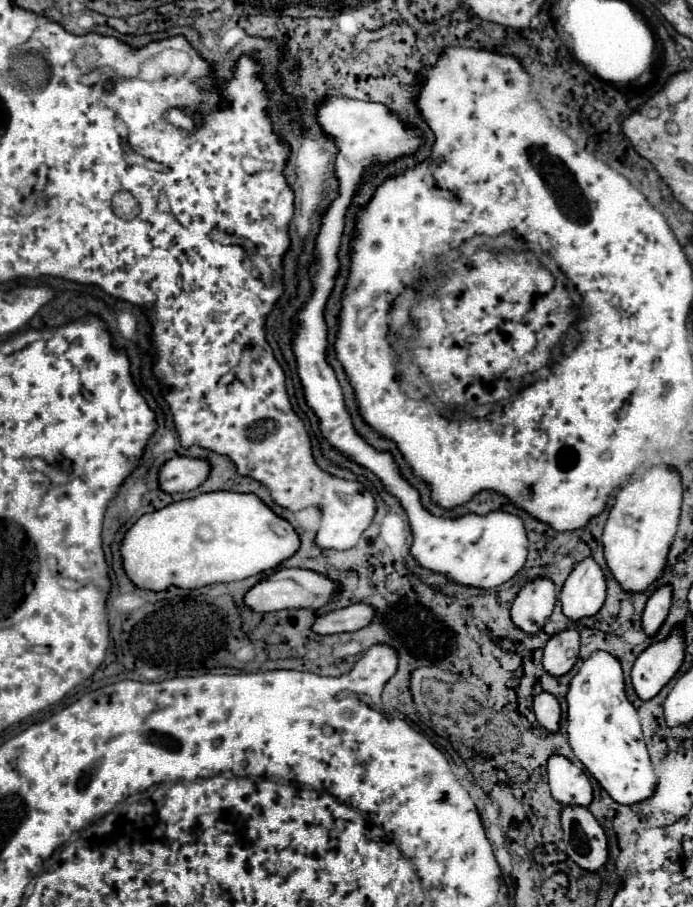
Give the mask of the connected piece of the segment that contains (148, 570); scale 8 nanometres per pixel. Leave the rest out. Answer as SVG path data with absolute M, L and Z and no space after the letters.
M214 491L202 493L194 499L172 503L160 511L140 517L134 527L126 533L120 553L128 577L142 589L164 591L172 585L182 589L196 589L210 583L230 583L246 579L270 569L278 569L300 549L300 537L294 527L278 517L262 499L254 493L236 491Z

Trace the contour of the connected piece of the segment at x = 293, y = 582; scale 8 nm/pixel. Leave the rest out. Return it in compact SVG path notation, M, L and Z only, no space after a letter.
M296 567L296 569L280 569L270 577L262 579L246 593L244 603L258 613L280 611L280 609L320 609L328 605L338 593L340 593L340 583L330 581L326 575L316 573L312 569Z

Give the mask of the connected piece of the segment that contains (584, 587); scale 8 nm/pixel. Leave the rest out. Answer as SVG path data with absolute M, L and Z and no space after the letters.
M586 557L574 565L572 573L568 575L562 591L562 611L568 619L582 619L592 617L600 611L606 599L606 579L602 567L592 559Z

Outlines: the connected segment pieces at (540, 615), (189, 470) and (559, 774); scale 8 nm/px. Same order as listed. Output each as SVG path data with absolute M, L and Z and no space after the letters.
M546 577L528 581L512 603L512 621L524 633L538 633L550 617L556 603L556 587Z
M174 457L160 469L160 487L166 493L182 493L200 487L212 471L206 459Z
M552 755L548 759L548 781L552 797L562 805L582 805L588 807L592 801L592 785L588 775L574 761Z

